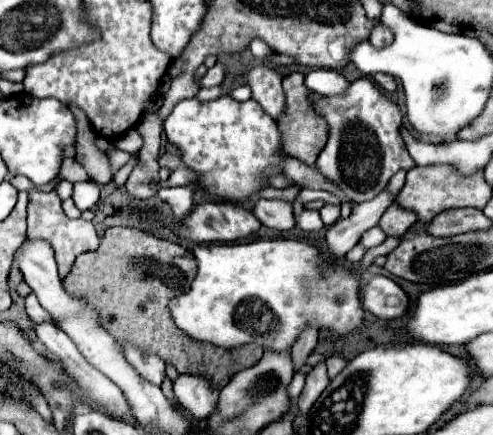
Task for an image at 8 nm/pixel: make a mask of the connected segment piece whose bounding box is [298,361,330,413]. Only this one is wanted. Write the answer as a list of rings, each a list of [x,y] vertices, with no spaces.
[[[320,361],[312,371],[306,373],[306,385],[298,397],[298,407],[300,407],[300,413],[306,413],[314,401],[320,397],[320,393],[326,389],[328,385],[328,375],[326,375],[326,363]]]

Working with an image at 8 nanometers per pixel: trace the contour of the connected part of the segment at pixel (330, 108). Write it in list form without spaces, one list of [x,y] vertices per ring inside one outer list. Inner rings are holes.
[[[362,77],[354,81],[342,97],[324,97],[314,93],[312,99],[316,101],[318,113],[330,125],[330,139],[316,161],[316,169],[334,181],[352,201],[370,201],[388,185],[396,171],[402,167],[414,167],[404,139],[400,137],[400,109],[396,103],[386,99],[370,79]]]

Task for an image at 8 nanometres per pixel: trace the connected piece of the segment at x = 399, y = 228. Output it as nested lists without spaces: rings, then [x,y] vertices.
[[[392,203],[386,209],[386,213],[382,215],[382,219],[380,219],[378,225],[382,227],[382,231],[386,235],[398,235],[398,237],[402,237],[410,229],[410,225],[414,221],[416,221],[416,215],[412,211],[404,209],[404,207],[396,205],[396,203]]]

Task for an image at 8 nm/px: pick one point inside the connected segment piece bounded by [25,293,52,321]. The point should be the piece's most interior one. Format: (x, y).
(34, 311)

